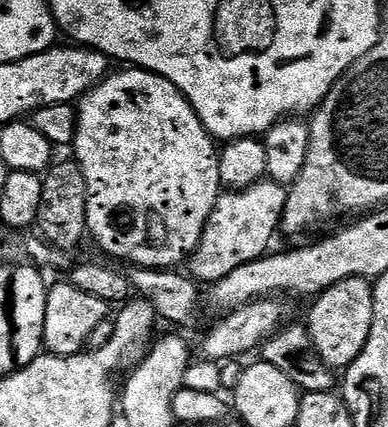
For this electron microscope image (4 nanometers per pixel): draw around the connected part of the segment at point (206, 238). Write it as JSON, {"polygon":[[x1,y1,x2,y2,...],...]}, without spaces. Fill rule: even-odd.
{"polygon":[[256,181,238,189,222,192,209,213,209,221,201,233,201,241,189,256,190,274,200,284,210,285,224,279,241,265,261,259,272,250,271,242,281,231,288,188,281,183]]}

